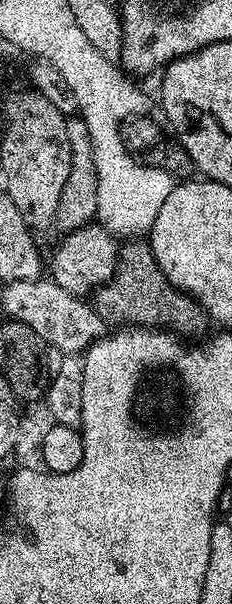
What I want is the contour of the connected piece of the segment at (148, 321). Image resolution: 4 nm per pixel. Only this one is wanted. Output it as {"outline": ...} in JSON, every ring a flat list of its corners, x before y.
{"outline":[[135,237,118,248,113,277,104,287,93,295,93,306,104,320,115,322,115,325,134,325,136,327,154,327,170,329,180,337,191,337,209,323,207,310,188,295,177,289,161,273,153,257,150,242]]}

